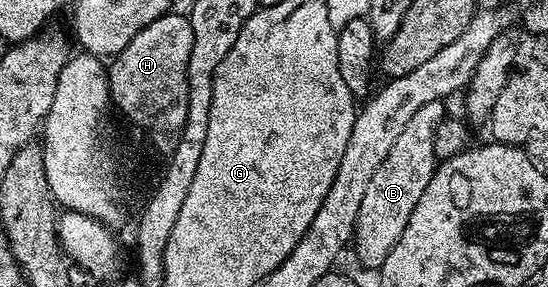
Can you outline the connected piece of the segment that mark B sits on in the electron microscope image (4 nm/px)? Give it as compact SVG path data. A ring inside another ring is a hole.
M429 103L409 119L400 137L396 137L388 157L384 157L380 169L376 169L372 176L364 201L360 201L360 217L356 217L352 251L358 254L359 261L366 267L382 268L396 241L400 241L400 233L404 233L404 225L408 225L408 217L412 217L412 209L416 209L416 201L420 201L420 193L424 193L424 189L428 189L428 181L432 181L434 169L440 162L434 152L434 130L444 118L440 108L438 103Z

